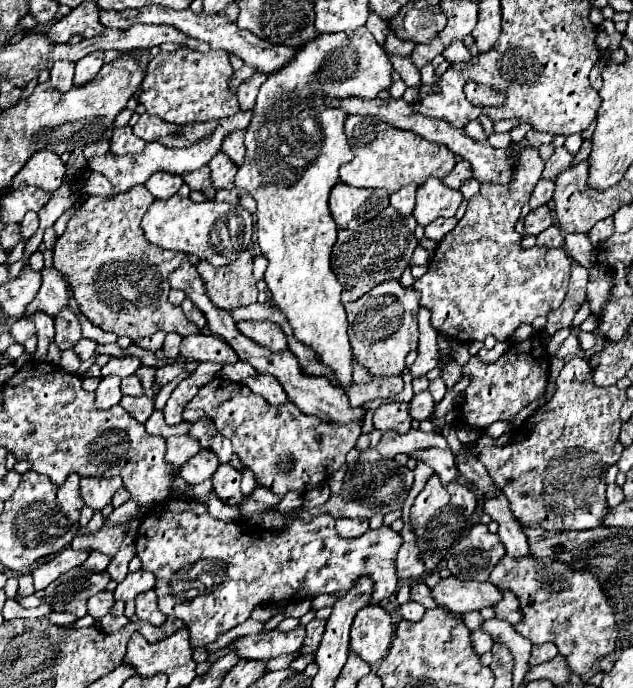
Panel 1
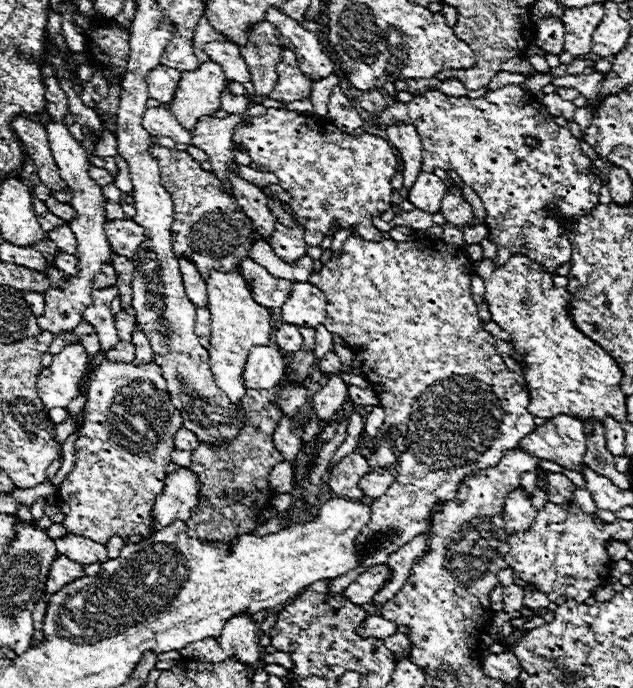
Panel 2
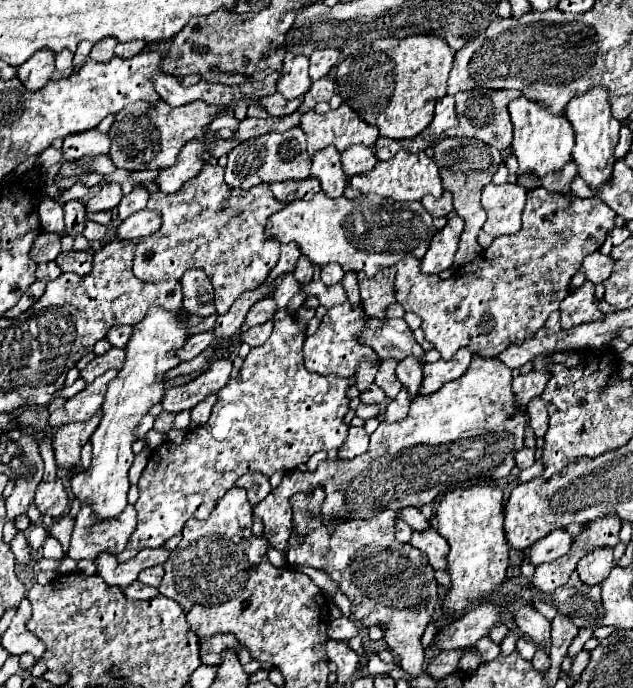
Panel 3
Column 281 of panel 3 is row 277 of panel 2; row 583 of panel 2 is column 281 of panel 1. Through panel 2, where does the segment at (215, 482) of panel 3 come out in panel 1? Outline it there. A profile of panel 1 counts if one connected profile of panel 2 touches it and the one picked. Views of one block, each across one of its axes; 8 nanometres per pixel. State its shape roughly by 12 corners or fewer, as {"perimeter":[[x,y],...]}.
{"perimeter":[[270,320],[240,322],[238,330],[270,352],[286,350],[286,336]]}

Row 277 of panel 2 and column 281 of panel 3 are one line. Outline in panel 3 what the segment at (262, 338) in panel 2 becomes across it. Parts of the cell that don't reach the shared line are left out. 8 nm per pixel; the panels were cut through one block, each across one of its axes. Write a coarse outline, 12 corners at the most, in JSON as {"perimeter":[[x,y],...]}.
{"perimeter":[[294,200],[268,238],[368,278],[434,232],[422,202]]}

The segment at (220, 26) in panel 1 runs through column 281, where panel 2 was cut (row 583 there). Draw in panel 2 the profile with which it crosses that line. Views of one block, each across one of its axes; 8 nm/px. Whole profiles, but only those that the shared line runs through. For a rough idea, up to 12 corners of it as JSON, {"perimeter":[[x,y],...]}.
{"perimeter":[[58,556],[50,566],[46,594],[84,576],[82,564]]}

